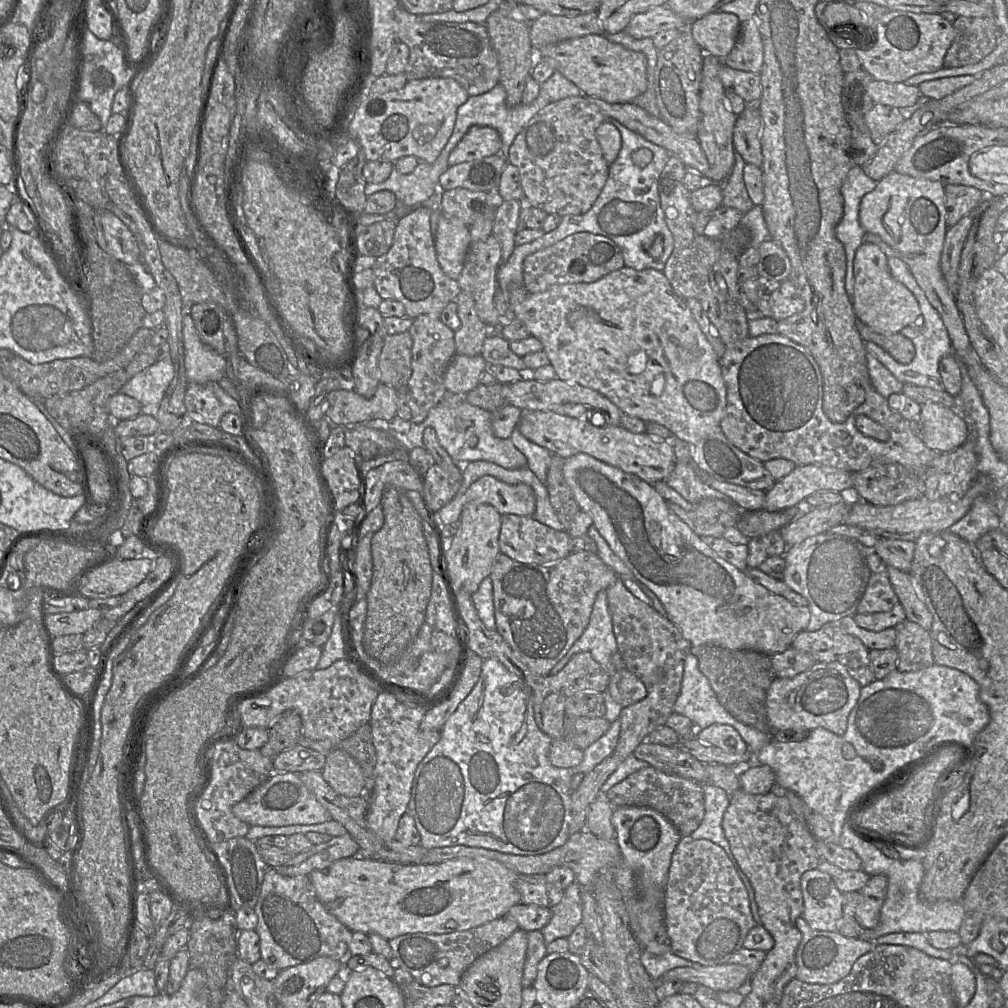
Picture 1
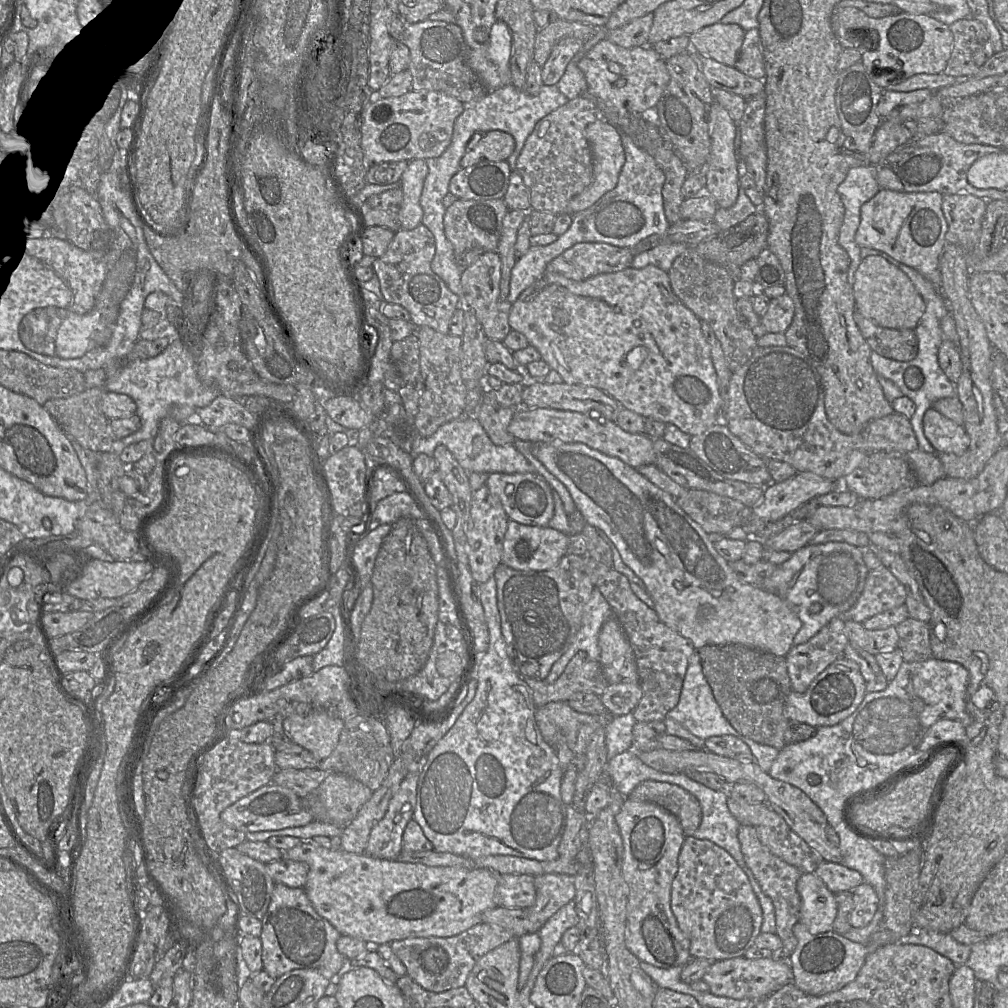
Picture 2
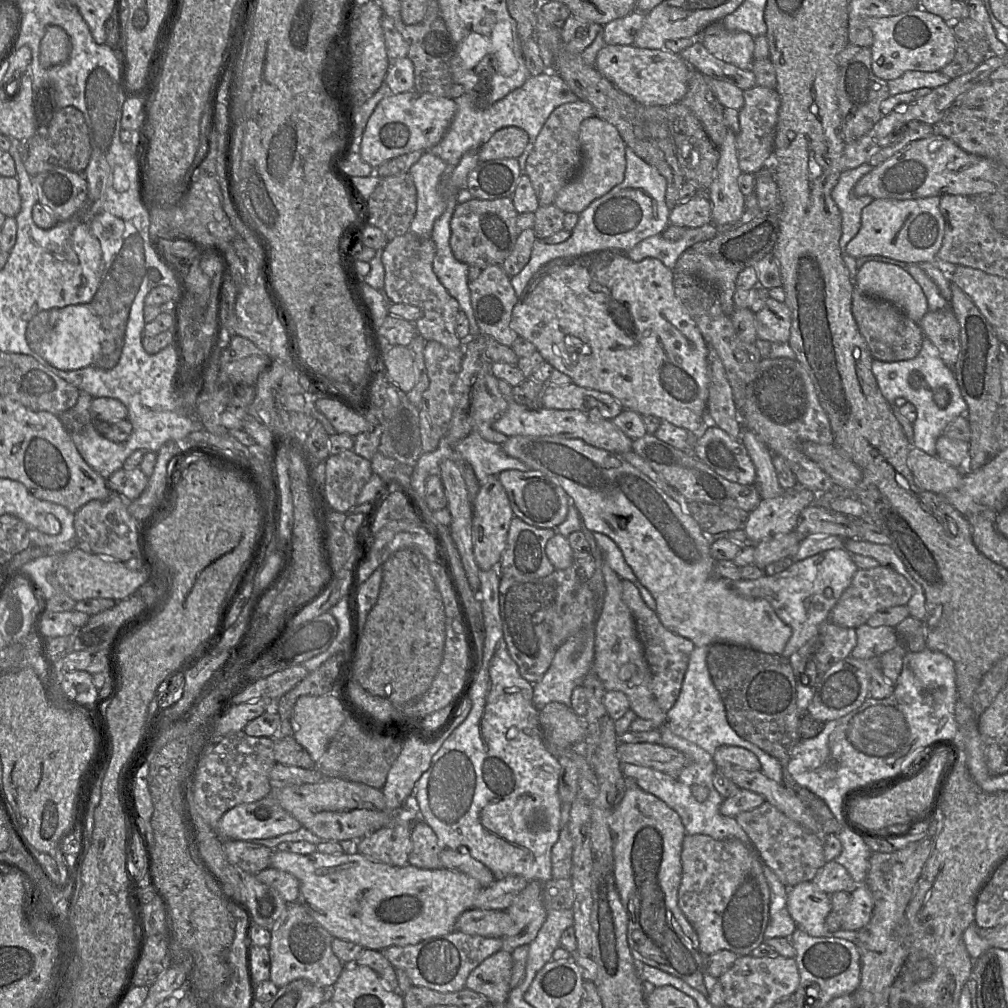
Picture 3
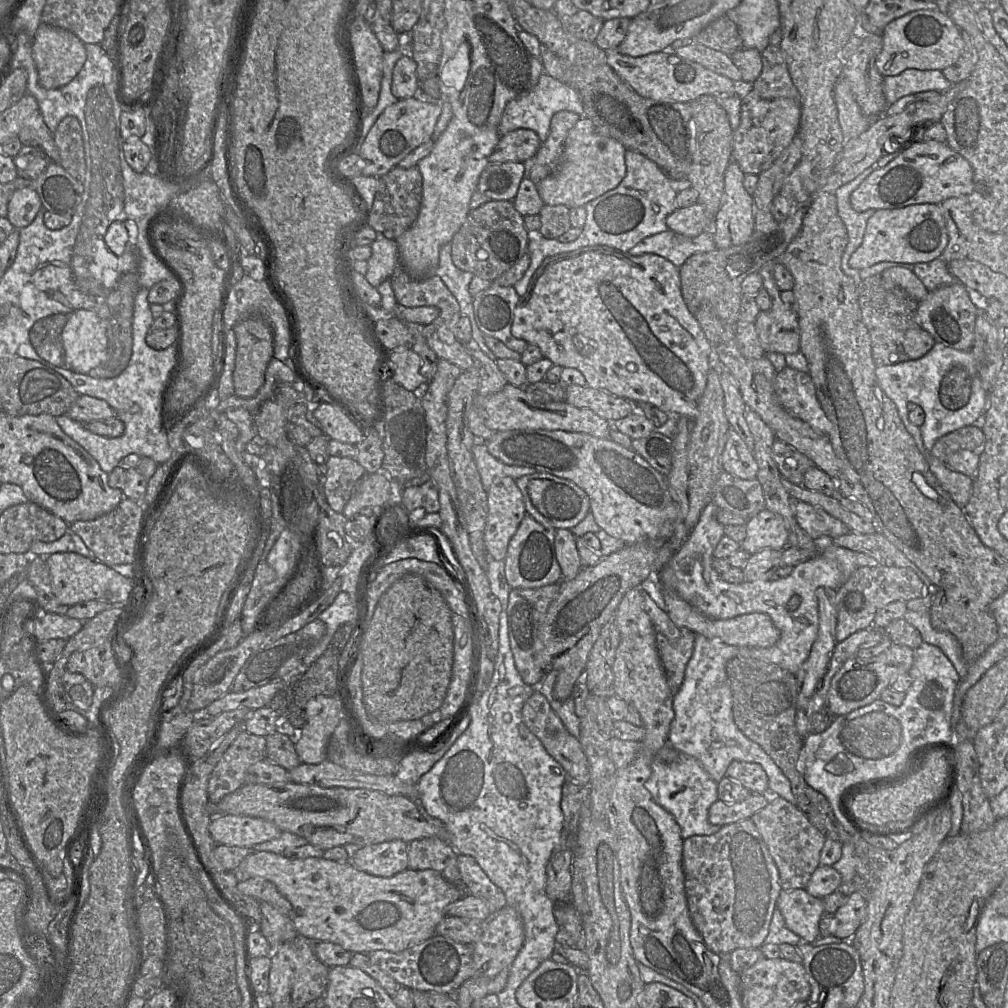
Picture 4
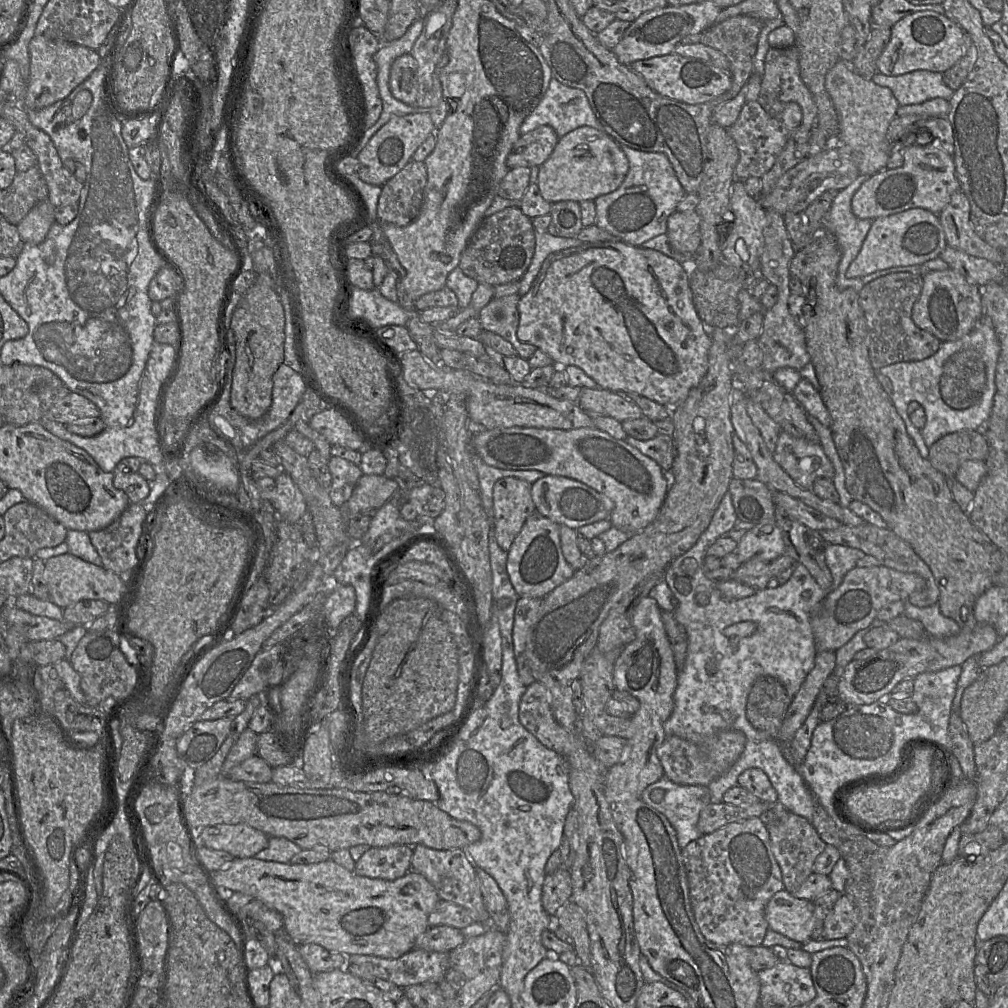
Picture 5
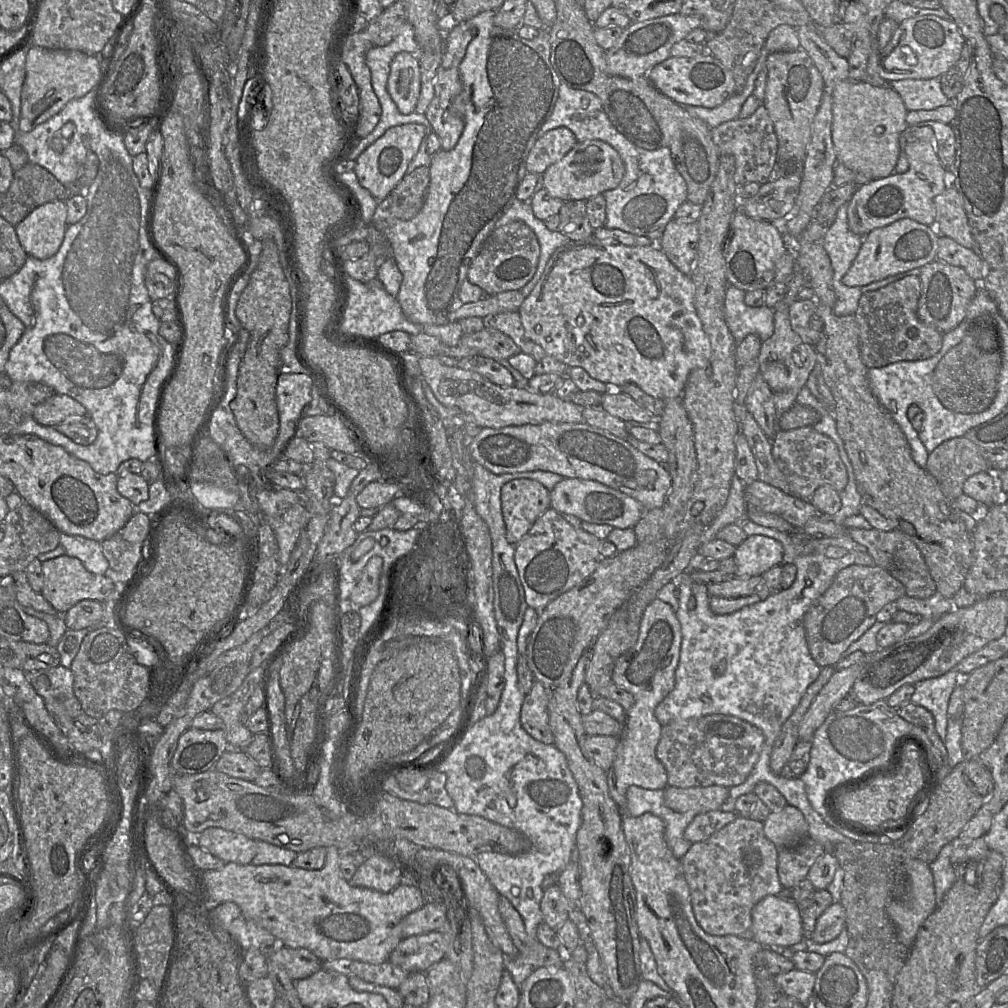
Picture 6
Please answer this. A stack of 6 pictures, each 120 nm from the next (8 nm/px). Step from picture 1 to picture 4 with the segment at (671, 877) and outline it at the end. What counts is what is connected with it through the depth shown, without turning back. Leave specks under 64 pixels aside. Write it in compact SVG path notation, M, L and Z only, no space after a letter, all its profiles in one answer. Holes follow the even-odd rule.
M751 819L725 825L709 836L691 836L683 841L682 862L688 911L694 927L706 946L728 954L736 949L760 948L781 892L778 869Z

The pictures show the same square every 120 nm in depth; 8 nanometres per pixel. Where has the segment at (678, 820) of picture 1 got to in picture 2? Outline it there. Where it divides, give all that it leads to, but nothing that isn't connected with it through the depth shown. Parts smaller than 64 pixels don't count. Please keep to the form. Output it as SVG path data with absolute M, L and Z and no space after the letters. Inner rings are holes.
M646 780L625 798L661 806L678 818L686 837L693 836L702 821L702 809L696 797L675 784Z

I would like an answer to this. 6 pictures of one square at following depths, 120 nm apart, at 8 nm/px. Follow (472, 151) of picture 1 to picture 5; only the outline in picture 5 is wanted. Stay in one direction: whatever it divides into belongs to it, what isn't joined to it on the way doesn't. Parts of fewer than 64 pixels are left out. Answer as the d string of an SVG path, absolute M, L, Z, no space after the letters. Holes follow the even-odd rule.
M543 125L525 133L514 143L506 159L509 169L543 164L553 152L559 137L555 130Z

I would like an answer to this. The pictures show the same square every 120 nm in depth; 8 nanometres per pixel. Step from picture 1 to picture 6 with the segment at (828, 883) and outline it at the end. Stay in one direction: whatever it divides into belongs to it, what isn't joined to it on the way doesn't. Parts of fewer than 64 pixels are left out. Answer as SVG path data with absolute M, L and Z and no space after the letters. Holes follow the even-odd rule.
M778 895L760 900L752 909L751 919L752 939L764 948L791 947L804 939L798 905Z

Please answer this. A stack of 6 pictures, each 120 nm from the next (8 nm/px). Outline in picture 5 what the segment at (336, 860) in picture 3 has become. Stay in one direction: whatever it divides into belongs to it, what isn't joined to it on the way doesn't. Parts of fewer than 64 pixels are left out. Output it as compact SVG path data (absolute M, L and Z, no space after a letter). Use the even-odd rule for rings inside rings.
M235 858L212 876L224 894L242 892L281 913L283 929L296 945L318 944L346 956L401 957L429 928L428 916L440 901L435 887L411 868L400 878L384 880L360 876L330 858L312 864Z

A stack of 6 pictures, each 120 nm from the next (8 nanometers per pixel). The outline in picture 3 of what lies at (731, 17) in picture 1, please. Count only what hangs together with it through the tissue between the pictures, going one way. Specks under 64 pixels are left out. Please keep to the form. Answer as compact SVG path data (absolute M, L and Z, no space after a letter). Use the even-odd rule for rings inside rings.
M725 29L715 35L703 36L700 42L717 59L742 70L752 70L754 37L749 33Z

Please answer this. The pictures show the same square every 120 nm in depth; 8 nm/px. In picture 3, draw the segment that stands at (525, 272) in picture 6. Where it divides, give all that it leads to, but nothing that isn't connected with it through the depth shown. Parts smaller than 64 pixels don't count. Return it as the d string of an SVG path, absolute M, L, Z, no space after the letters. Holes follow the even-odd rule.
M510 197L483 200L472 198L459 203L450 221L450 247L455 258L469 266L484 269L489 265L501 265L511 254L520 233L517 216Z

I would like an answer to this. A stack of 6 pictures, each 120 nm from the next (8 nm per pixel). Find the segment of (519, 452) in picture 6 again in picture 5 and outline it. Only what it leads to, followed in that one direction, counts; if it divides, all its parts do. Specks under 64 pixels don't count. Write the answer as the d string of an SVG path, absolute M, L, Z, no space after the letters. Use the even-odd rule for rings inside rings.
M509 427L472 437L472 450L490 466L505 470L538 470L580 481L613 502L612 526L627 532L643 530L657 517L667 496L670 477L656 461L596 427L571 430Z

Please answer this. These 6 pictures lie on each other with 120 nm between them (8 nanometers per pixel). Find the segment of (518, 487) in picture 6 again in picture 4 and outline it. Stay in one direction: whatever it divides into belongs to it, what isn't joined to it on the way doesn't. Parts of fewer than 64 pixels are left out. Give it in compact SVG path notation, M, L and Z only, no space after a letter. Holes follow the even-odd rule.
M511 477L495 478L487 491L484 545L489 557L504 560L511 537L526 515L522 494Z

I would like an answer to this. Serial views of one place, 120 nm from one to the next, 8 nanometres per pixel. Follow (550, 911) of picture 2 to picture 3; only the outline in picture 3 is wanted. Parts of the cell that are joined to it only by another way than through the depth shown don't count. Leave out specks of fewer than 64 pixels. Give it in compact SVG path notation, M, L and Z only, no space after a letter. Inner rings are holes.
M570 878L551 879L546 883L533 880L515 897L511 905L506 909L512 925L502 937L501 949L512 953L521 945L529 945L537 936L542 927L547 910L572 909L574 903L574 891Z

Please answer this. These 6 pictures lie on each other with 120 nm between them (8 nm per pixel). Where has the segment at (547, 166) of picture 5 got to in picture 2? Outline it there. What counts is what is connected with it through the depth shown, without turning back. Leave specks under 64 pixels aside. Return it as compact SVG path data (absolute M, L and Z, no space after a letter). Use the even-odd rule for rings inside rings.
M605 119L592 122L587 125L585 136L590 144L593 155L593 176L589 186L570 200L568 204L568 214L570 215L575 215L576 213L586 210L597 202L605 193L614 189L625 163L625 152L621 136L612 123Z

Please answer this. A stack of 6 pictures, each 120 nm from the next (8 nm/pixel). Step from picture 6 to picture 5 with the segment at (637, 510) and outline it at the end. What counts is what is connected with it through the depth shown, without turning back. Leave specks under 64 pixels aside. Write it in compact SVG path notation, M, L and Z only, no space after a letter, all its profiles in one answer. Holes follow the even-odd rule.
M545 475L531 486L531 497L536 511L559 525L572 529L609 519L613 502L604 494L597 492L586 484L563 476Z

